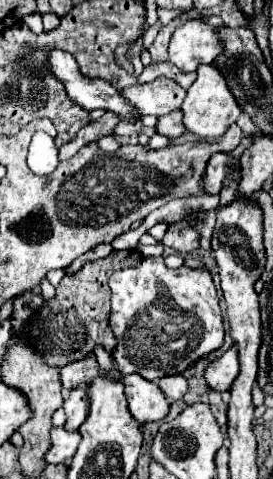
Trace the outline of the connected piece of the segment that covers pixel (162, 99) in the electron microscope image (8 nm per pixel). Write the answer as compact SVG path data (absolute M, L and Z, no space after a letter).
M154 79L144 85L134 85L128 89L122 89L122 95L142 113L142 115L166 115L174 109L180 109L186 91L178 87L172 79Z

